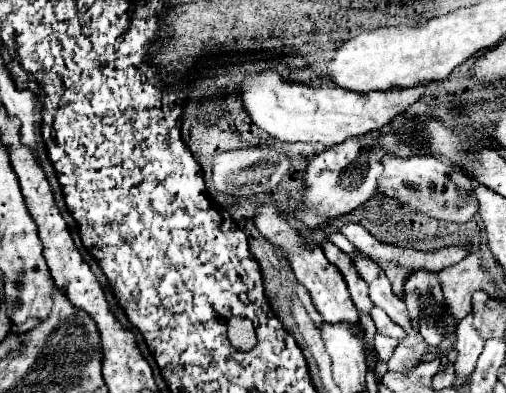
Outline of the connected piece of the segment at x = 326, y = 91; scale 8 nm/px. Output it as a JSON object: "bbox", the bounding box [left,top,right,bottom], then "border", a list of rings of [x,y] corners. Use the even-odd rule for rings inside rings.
{"bbox":[241,71,425,147],"border":[[[265,71],[245,79],[241,101],[245,103],[245,109],[251,115],[253,123],[267,131],[271,137],[287,143],[301,141],[331,147],[355,135],[359,137],[389,125],[397,115],[405,113],[409,105],[423,99],[423,95],[425,85],[417,85],[411,89],[355,93],[339,89],[337,85],[309,87],[301,83],[285,83],[277,71]]]}

